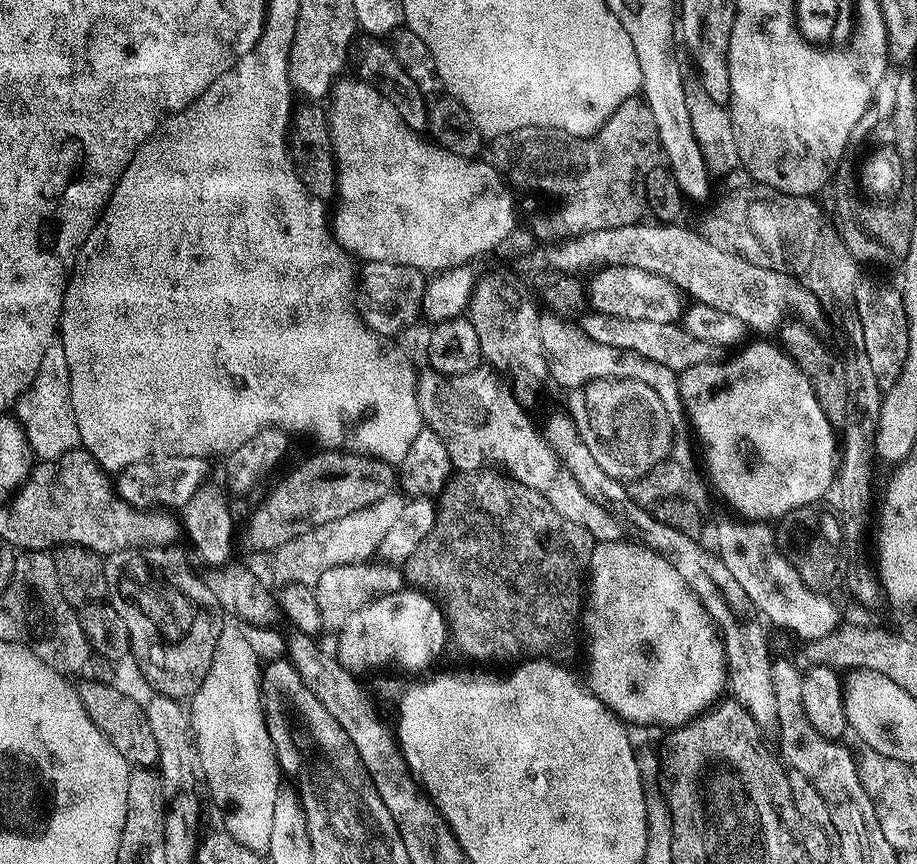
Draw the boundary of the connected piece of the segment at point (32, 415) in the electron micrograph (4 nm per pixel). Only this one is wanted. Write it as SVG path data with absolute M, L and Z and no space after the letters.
M58 342L46 346L36 373L14 405L14 416L23 426L37 461L57 460L81 447L78 422L74 422L70 402L70 366L66 362L66 350Z

